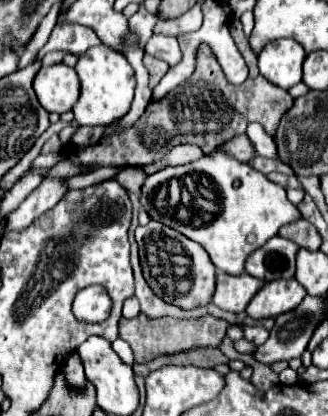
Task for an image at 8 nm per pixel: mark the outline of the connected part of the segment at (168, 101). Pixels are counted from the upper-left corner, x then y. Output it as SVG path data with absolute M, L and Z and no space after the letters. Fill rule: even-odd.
M202 46L198 50L196 72L184 84L174 88L162 100L152 100L130 130L112 134L110 138L100 140L88 148L74 150L70 160L94 166L146 166L162 160L166 152L178 144L196 144L202 148L202 152L210 152L212 148L204 148L204 130L246 130L250 122L260 120L264 130L276 130L282 114L290 110L292 104L294 98L286 90L270 84L264 76L248 78L240 86L230 84L218 62L214 62L210 50Z

